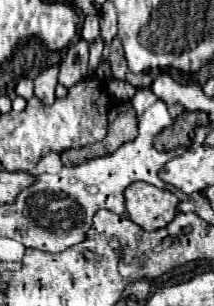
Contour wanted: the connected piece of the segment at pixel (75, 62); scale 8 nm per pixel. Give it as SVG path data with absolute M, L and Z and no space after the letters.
M81 38L73 46L69 46L67 56L61 62L59 84L63 84L65 88L71 88L77 82L81 82L87 76L87 60L89 60L89 42Z

